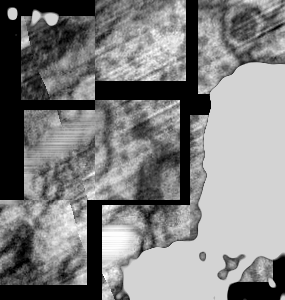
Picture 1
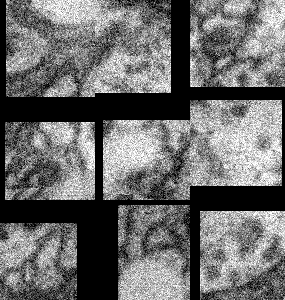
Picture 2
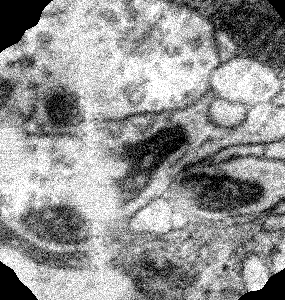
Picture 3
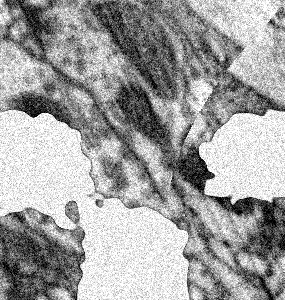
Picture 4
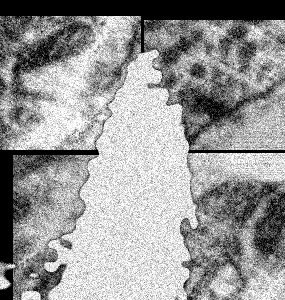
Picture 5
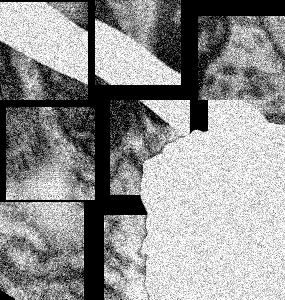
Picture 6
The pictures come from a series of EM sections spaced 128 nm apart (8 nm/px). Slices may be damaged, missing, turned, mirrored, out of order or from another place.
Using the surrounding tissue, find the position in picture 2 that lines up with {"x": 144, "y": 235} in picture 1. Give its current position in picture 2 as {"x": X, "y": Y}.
{"x": 185, "y": 257}

